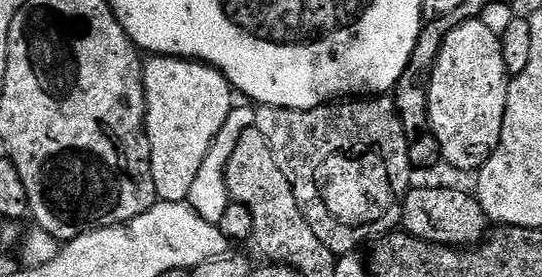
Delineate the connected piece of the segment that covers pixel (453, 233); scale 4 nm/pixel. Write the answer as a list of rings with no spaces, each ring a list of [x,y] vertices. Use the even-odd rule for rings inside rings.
[[[411,188],[406,194],[406,202],[402,205],[401,228],[411,233],[413,237],[419,237],[425,241],[431,241],[437,245],[453,245],[455,247],[469,247],[477,245],[485,238],[488,232],[488,218],[482,209],[477,196],[473,192],[465,193],[462,189],[418,189]]]

